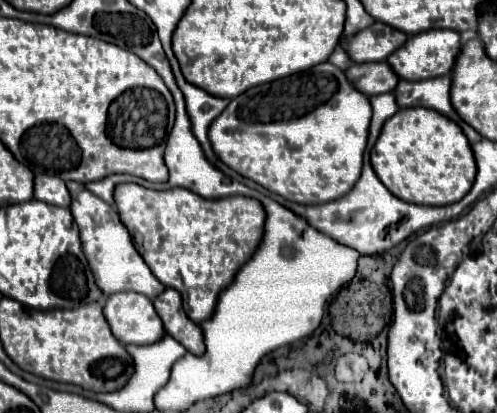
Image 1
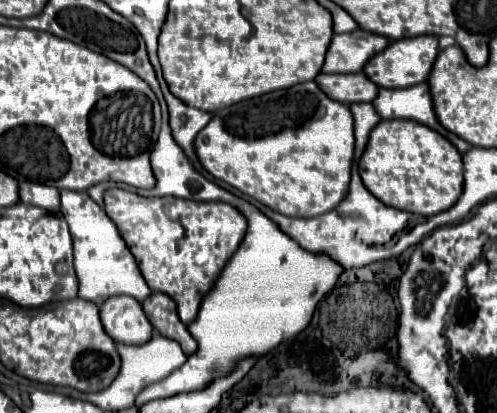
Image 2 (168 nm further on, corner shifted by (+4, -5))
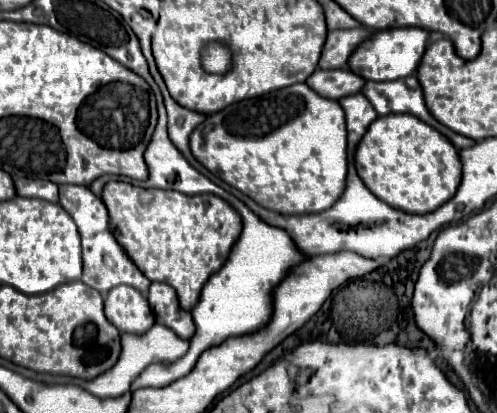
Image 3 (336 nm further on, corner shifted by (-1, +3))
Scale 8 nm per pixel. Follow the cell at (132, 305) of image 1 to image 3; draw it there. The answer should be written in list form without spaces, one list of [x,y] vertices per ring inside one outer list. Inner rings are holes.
[[[118,286],[110,290],[104,300],[104,312],[120,332],[144,334],[154,326],[154,314],[148,306],[148,300],[130,286]]]

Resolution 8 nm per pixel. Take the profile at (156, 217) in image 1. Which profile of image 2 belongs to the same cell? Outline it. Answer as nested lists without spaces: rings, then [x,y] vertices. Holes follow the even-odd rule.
[[[121,188],[107,190],[105,200],[107,216],[117,224],[149,288],[171,296],[183,324],[191,324],[205,294],[239,248],[247,232],[245,216],[227,202],[193,202],[175,196],[143,198]]]

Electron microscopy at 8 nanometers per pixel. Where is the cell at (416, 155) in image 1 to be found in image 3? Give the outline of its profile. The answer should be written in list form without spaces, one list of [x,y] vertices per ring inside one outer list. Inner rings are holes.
[[[411,114],[378,116],[356,148],[354,166],[376,198],[408,214],[440,208],[456,194],[462,178],[462,164],[452,142]]]

